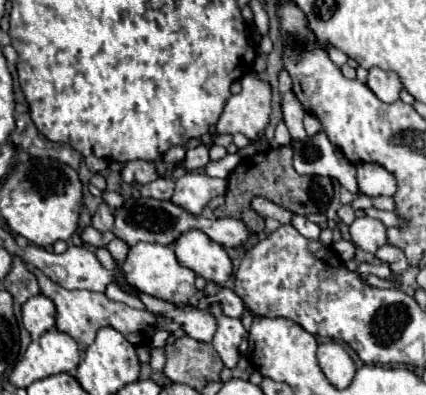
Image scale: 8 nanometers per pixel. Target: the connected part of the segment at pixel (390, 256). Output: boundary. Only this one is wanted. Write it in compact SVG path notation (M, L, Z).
M390 243L382 245L382 247L376 251L376 257L378 257L380 261L386 261L386 263L390 265L392 273L396 273L396 275L408 269L408 263L406 263L406 255L404 255L404 251L402 251L400 247L390 245Z

